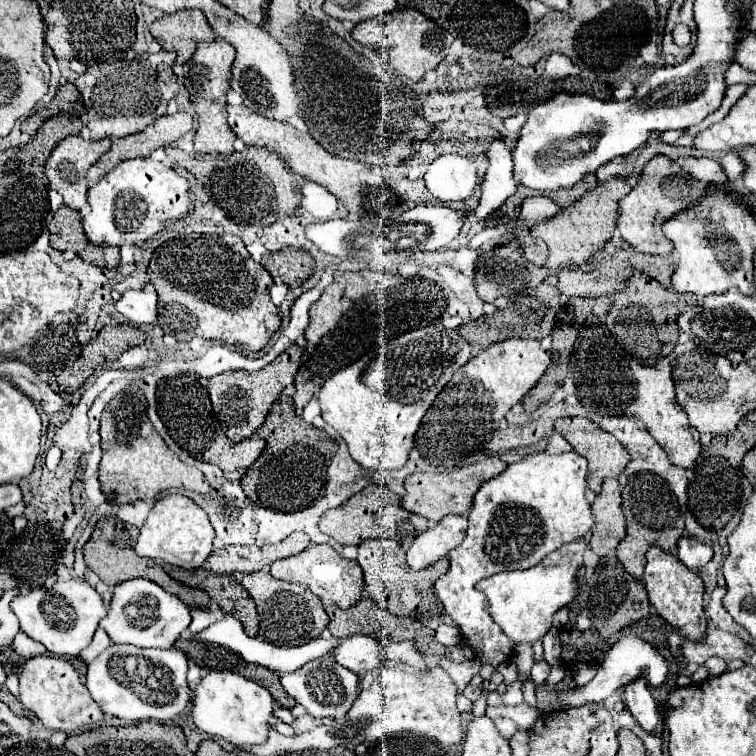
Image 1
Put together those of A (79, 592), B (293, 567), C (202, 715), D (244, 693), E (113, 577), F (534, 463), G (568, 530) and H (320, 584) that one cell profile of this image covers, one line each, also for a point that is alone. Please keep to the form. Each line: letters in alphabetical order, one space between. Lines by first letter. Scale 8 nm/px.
A
B H
C D
E
F G

